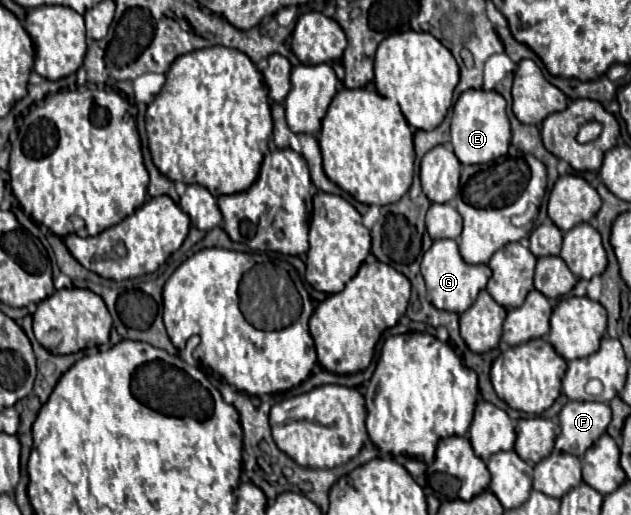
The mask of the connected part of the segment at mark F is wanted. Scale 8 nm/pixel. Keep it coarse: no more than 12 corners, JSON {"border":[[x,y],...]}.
{"border":[[568,402],[556,448],[580,458],[606,432],[604,402]]}

